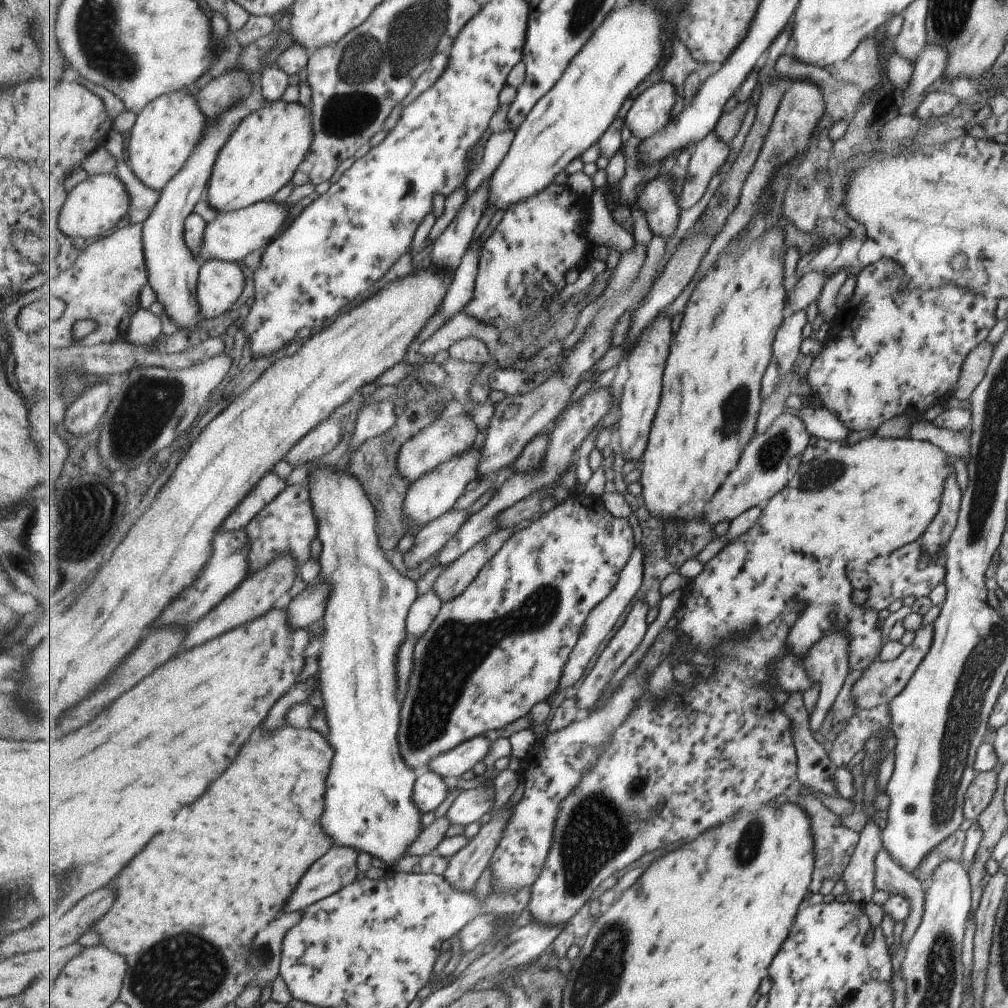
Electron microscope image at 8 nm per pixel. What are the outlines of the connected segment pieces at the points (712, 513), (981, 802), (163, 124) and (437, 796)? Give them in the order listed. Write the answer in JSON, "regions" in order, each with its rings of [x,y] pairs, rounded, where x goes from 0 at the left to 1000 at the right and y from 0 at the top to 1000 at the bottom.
{"regions":[[[[780,407],[773,413],[766,425],[757,432],[752,432],[741,442],[736,457],[724,470],[714,490],[710,489],[706,497],[701,500],[698,516],[709,523],[714,518],[728,518],[732,512],[742,508],[748,502],[758,503],[773,488],[780,485],[786,475],[784,458],[797,450],[802,444],[802,422],[794,413],[794,409]]],[[[989,763],[968,768],[955,794],[955,811],[958,813],[968,813],[969,810],[980,800],[989,783],[990,773]]],[[[175,90],[156,97],[138,113],[137,121],[128,134],[129,163],[149,187],[163,189],[194,151],[205,133],[206,114],[202,111],[196,94]]],[[[425,764],[415,772],[412,793],[420,807],[432,806],[446,790],[445,774]]]]}

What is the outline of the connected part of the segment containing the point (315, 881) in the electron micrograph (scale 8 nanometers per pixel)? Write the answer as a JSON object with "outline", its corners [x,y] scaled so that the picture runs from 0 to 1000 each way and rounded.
{"outline":[[[332,837],[328,845],[320,849],[304,866],[283,905],[303,904],[307,899],[351,877],[358,866],[358,847],[358,843],[353,840]]]}

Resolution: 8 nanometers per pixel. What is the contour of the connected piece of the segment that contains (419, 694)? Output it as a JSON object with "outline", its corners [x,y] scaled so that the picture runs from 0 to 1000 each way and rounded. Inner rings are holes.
{"outline":[[[583,487],[567,489],[566,492],[544,509],[528,519],[525,524],[512,528],[505,534],[500,544],[477,565],[474,573],[464,582],[464,585],[453,594],[440,598],[438,607],[427,622],[427,625],[418,631],[413,642],[413,665],[408,673],[407,683],[401,696],[399,720],[397,721],[397,740],[400,751],[411,763],[425,762],[438,748],[450,744],[456,738],[468,734],[470,731],[482,728],[486,724],[500,722],[514,712],[527,708],[532,698],[544,695],[550,687],[556,686],[557,677],[562,669],[562,661],[578,631],[583,612],[590,603],[601,596],[610,587],[615,572],[626,557],[630,548],[630,524],[626,516],[609,512],[601,505],[601,500],[595,492],[585,491]]]}

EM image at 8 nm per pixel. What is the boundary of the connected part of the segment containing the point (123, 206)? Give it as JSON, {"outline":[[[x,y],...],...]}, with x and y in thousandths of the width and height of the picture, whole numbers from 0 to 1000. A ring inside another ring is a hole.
{"outline":[[[116,172],[78,175],[72,179],[62,208],[58,209],[61,227],[72,237],[95,237],[107,233],[127,214],[132,203],[127,184]]]}

